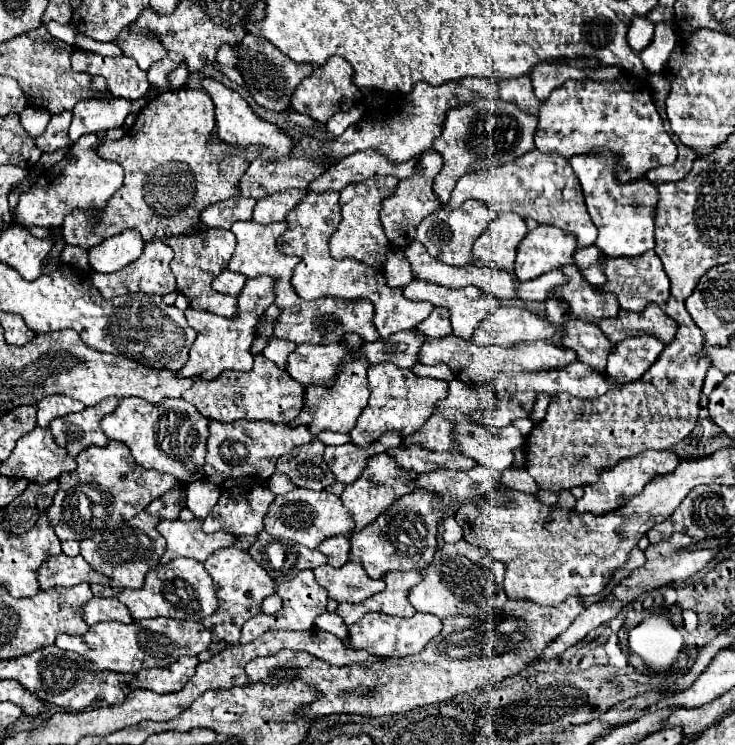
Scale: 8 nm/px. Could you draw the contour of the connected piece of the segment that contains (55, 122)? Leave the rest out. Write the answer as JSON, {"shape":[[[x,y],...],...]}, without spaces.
{"shape":[[[63,111],[63,113],[53,115],[47,129],[45,129],[45,133],[35,139],[37,147],[43,153],[53,153],[53,151],[59,151],[59,149],[67,149],[71,145],[71,139],[67,135],[71,119],[73,119],[71,111]]]}

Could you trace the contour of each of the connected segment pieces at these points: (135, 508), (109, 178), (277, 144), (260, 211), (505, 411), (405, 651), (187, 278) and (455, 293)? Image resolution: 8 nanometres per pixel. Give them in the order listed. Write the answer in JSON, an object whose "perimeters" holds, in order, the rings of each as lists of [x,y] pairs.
{"perimeters":[[[[109,441],[105,447],[91,445],[89,449],[79,453],[75,461],[75,473],[65,473],[63,477],[59,477],[55,499],[45,511],[51,527],[61,541],[83,541],[87,537],[95,537],[103,529],[135,517],[153,499],[179,487],[179,481],[175,481],[175,477],[139,469],[139,465],[131,461],[131,451],[127,449],[127,445],[119,445],[117,441]]],[[[97,133],[81,135],[67,151],[67,155],[55,163],[47,173],[43,173],[33,187],[19,197],[19,203],[13,211],[13,223],[25,229],[45,227],[45,229],[61,229],[63,221],[73,211],[99,213],[105,209],[111,195],[123,185],[123,169],[119,163],[105,161],[97,155],[97,147],[103,139]]],[[[201,77],[199,85],[203,91],[207,91],[207,95],[213,99],[215,105],[215,133],[227,141],[229,145],[239,145],[239,147],[247,147],[247,145],[265,145],[267,149],[263,151],[271,161],[283,159],[291,153],[293,141],[273,123],[267,123],[265,119],[261,119],[249,105],[247,101],[231,87],[223,85],[221,81],[213,79],[213,77]]],[[[285,189],[285,193],[273,193],[271,197],[257,199],[255,211],[253,211],[253,221],[269,225],[283,221],[305,197],[305,193],[299,193],[299,189]]],[[[573,361],[571,365],[567,365],[567,369],[549,369],[547,373],[521,373],[519,377],[501,375],[497,379],[495,391],[497,391],[495,409],[491,413],[475,413],[475,421],[483,421],[483,425],[493,427],[493,429],[503,429],[513,419],[527,417],[531,413],[533,401],[539,393],[553,395],[553,393],[563,393],[565,391],[565,393],[569,393],[577,399],[595,399],[595,397],[603,395],[607,391],[607,385],[605,385],[605,377],[601,373],[597,373],[595,369],[591,369],[591,367],[587,367],[579,361]]],[[[367,613],[361,621],[347,627],[347,639],[353,649],[365,649],[367,653],[385,657],[407,657],[423,651],[423,647],[441,631],[441,619],[427,613],[415,613],[413,617],[391,617],[387,613]]],[[[209,229],[209,231],[193,231],[193,233],[181,235],[181,237],[167,237],[165,243],[175,253],[175,257],[171,261],[171,271],[177,279],[177,289],[181,289],[187,295],[189,305],[195,309],[203,309],[203,311],[207,309],[207,311],[223,315],[223,317],[233,317],[237,299],[213,291],[211,281],[227,267],[231,255],[233,255],[233,249],[235,249],[235,235],[231,231],[223,231],[223,229]]],[[[411,281],[405,289],[403,289],[405,297],[411,299],[411,301],[429,301],[433,305],[441,305],[441,307],[447,307],[451,311],[451,325],[453,325],[453,335],[457,337],[463,337],[463,339],[471,339],[471,333],[475,333],[475,329],[485,321],[485,317],[489,313],[493,313],[501,303],[499,299],[487,295],[485,291],[479,291],[477,287],[463,287],[463,289],[447,289],[447,287],[441,287],[441,285],[435,285],[435,283],[429,283],[429,281]]]]}

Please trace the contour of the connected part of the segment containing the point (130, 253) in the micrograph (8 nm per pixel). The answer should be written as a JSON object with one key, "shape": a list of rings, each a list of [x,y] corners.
{"shape":[[[123,231],[119,235],[101,241],[89,249],[89,265],[99,273],[113,273],[123,269],[127,263],[135,261],[143,251],[143,239],[139,231]]]}

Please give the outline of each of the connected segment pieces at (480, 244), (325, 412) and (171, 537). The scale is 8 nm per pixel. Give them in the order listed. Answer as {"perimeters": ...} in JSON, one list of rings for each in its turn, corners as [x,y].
{"perimeters":[[[[515,213],[495,215],[489,229],[473,243],[473,259],[511,269],[515,263],[515,249],[525,237],[525,219]]],[[[345,333],[341,343],[349,347],[351,357],[347,357],[347,361],[343,361],[343,369],[339,371],[339,377],[335,377],[335,385],[331,385],[331,389],[307,389],[305,407],[301,409],[299,417],[295,421],[291,421],[291,425],[307,425],[313,435],[319,431],[325,431],[325,429],[337,431],[337,433],[351,431],[369,399],[369,387],[367,387],[369,365],[367,365],[367,361],[363,361],[363,357],[355,357],[355,353],[359,353],[359,349],[363,347],[363,341],[359,335]]],[[[203,519],[193,521],[161,521],[157,525],[159,533],[167,539],[165,555],[161,557],[161,563],[173,561],[177,557],[191,557],[197,561],[205,561],[211,553],[223,547],[231,547],[237,543],[237,537],[227,531],[217,533],[205,533],[203,531]]]]}

